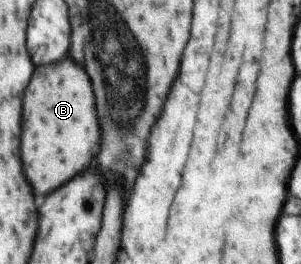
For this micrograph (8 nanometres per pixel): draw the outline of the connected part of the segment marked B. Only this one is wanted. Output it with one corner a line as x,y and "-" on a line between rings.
65,57
65,61
57,61
57,65
35,67
23,95
21,127
23,169
33,187
35,203
41,207
47,193
85,171
99,153
101,127
97,121
93,87
85,69
69,57

